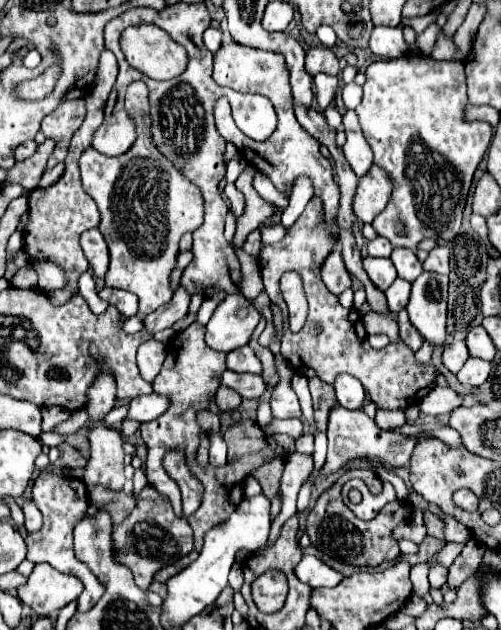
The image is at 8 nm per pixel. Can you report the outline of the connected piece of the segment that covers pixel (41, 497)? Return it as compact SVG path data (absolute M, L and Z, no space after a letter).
M42 472L32 488L32 498L38 506L38 510L44 516L44 524L38 532L28 534L26 536L26 544L28 544L28 560L32 562L48 562L52 564L56 570L66 572L76 576L78 580L82 580L84 584L84 592L78 596L78 608L80 610L90 610L100 596L104 594L104 586L98 582L98 578L88 570L86 564L82 564L80 560L76 560L74 550L72 550L72 538L74 538L74 524L78 524L78 520L86 518L86 510L90 506L88 502L88 490L86 484L78 478L70 478L70 476L58 476L58 474L46 474Z

